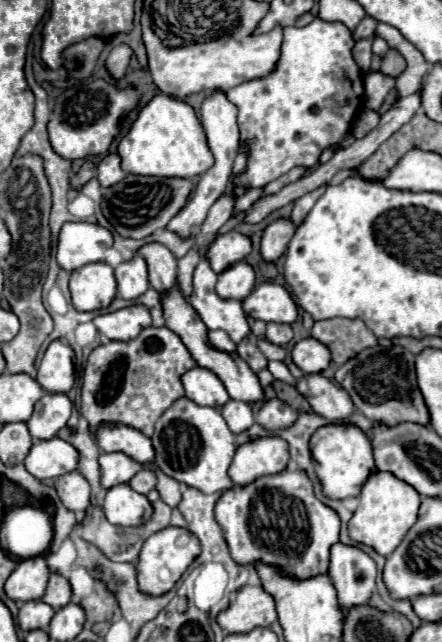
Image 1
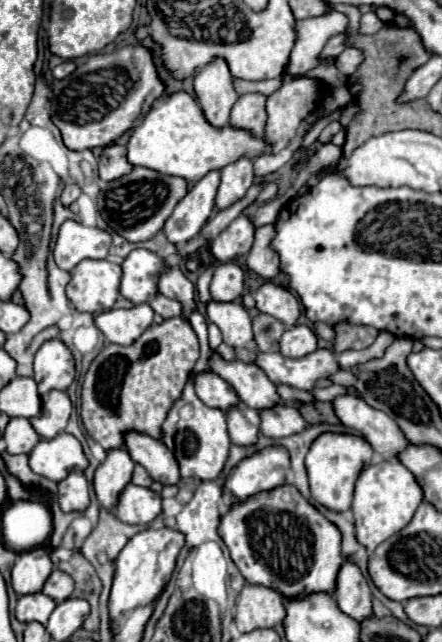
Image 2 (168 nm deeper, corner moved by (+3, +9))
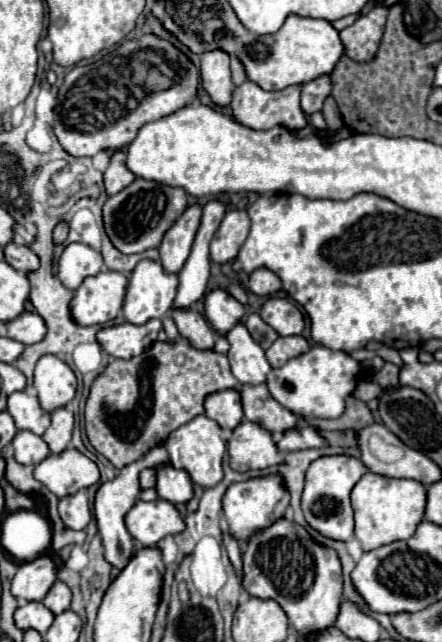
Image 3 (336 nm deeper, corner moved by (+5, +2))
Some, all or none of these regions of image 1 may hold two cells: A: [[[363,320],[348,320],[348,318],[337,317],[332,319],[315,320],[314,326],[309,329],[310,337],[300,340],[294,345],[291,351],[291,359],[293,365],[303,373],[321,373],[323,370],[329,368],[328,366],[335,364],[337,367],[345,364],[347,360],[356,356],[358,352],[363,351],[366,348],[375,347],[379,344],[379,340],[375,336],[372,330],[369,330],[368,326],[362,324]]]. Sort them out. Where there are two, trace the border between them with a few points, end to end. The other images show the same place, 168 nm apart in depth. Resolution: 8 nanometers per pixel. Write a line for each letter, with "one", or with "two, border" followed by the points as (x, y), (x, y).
A: two, border (310, 337), (315, 337), (328, 348), (333, 361)

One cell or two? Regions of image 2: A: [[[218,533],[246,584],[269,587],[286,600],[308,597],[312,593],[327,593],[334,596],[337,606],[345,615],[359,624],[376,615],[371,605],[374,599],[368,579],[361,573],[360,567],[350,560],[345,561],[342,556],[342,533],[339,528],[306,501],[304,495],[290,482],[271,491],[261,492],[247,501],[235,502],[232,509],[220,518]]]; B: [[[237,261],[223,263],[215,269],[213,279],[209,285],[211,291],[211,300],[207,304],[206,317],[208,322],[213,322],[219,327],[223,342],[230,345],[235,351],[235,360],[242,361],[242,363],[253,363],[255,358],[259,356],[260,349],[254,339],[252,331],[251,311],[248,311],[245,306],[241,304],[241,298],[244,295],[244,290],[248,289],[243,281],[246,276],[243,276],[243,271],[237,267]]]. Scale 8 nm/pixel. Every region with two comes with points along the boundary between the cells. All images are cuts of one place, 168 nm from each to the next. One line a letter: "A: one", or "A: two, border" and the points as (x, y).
A: two, border (344, 560), (337, 572), (334, 595)
B: two, border (211, 300), (218, 302), (240, 301)

